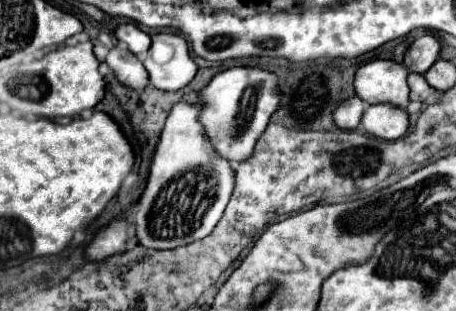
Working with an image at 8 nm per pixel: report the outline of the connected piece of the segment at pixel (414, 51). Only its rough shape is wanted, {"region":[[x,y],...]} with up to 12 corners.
{"region":[[434,34],[416,38],[404,56],[410,72],[426,74],[440,58]]}

